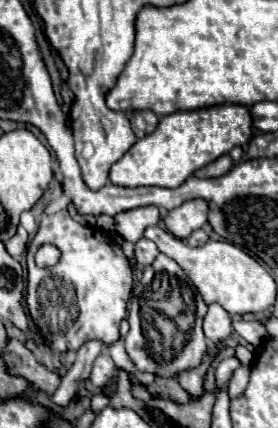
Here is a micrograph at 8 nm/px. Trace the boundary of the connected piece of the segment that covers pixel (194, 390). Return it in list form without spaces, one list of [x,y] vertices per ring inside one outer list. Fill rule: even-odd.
[[[206,355],[206,357],[204,357],[204,363],[202,363],[196,371],[186,371],[184,375],[178,377],[178,383],[182,385],[184,391],[188,391],[188,395],[190,395],[192,399],[200,399],[202,393],[204,393],[202,381],[204,381],[204,375],[206,375],[206,369],[208,369],[210,361],[212,361],[212,357]]]

